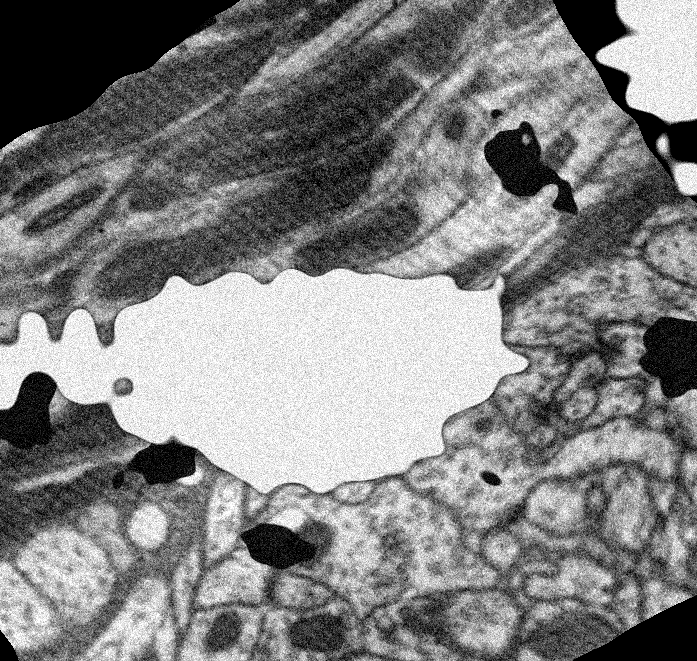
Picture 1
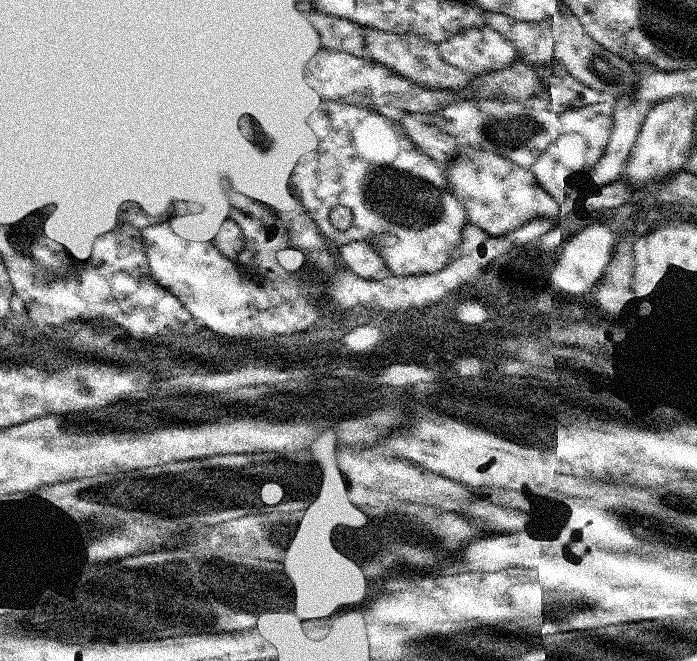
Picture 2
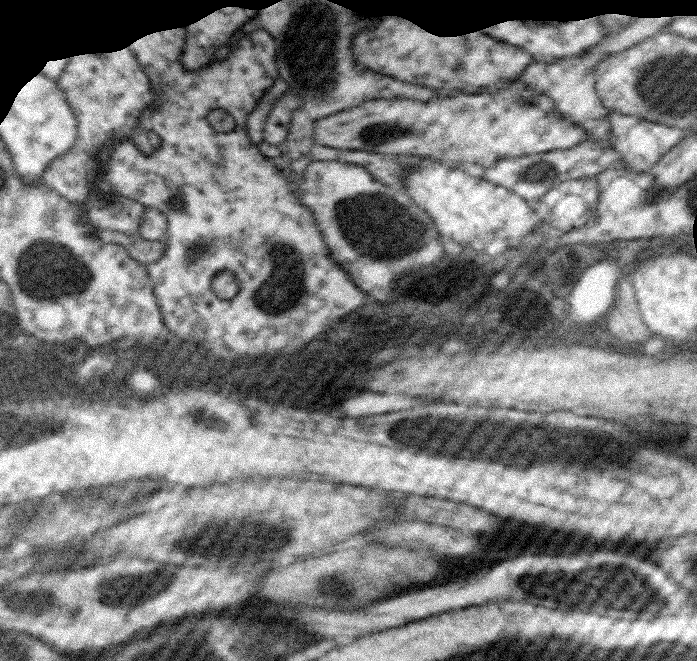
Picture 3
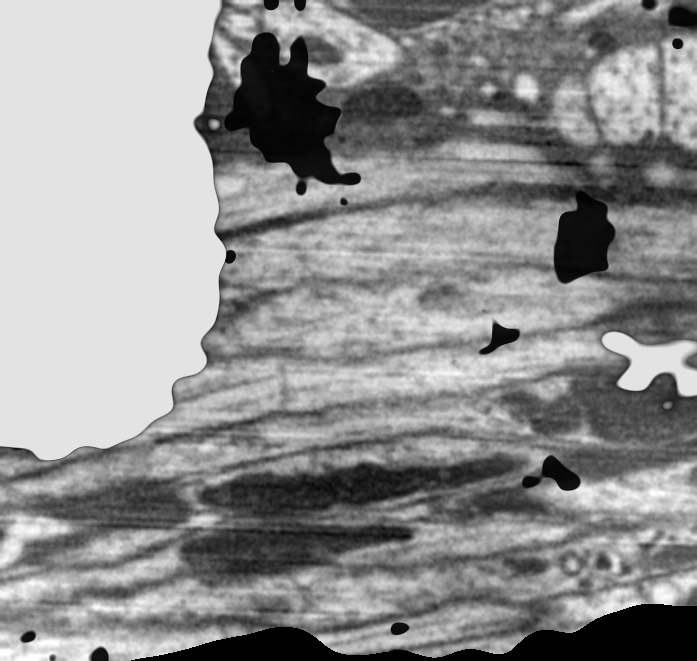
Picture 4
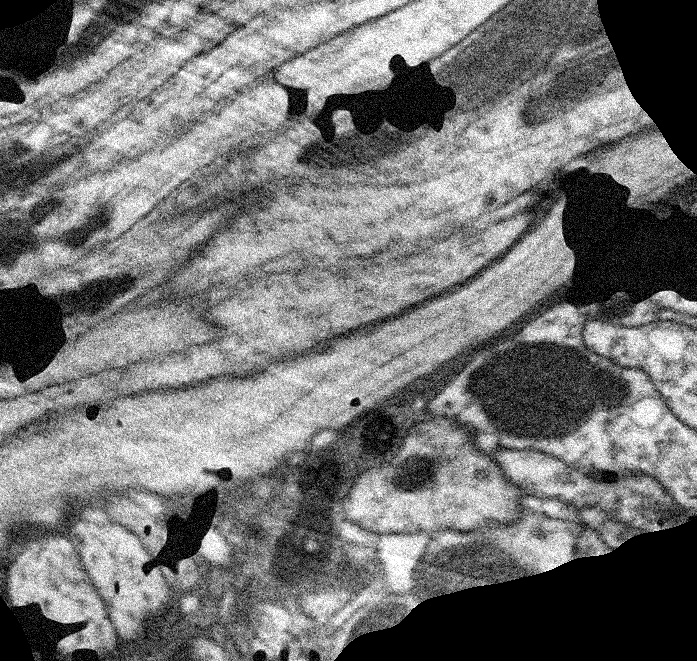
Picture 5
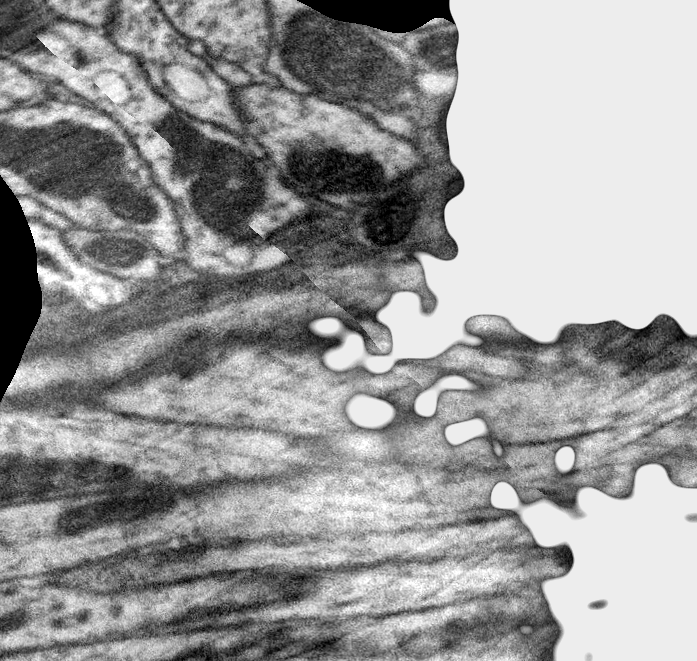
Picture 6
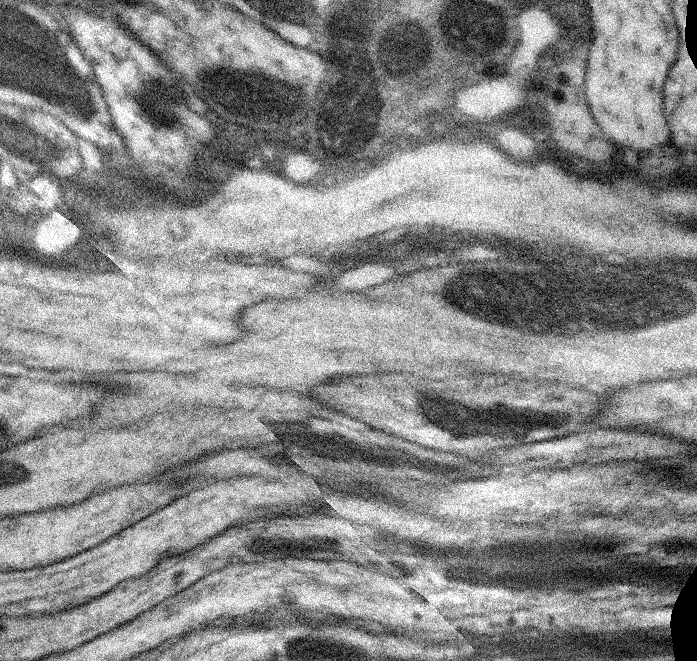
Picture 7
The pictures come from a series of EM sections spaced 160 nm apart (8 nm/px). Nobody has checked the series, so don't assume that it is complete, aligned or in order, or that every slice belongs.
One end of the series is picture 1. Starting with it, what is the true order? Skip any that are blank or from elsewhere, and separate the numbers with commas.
1, 2, 3, 4, 5, 6, 7

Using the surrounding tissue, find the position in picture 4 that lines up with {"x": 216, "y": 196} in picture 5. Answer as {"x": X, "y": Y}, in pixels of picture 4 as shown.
{"x": 396, "y": 360}

